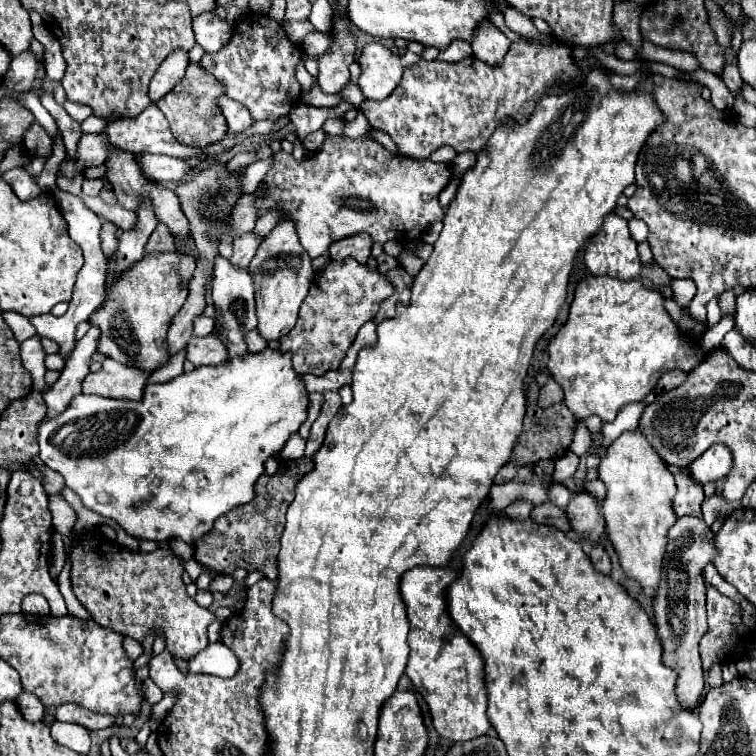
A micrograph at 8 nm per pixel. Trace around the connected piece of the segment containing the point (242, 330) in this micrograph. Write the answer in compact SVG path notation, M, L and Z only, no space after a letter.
M219 257L215 265L215 279L213 279L213 303L215 311L219 315L219 325L217 335L225 341L229 349L229 357L243 355L247 353L243 335L251 329L257 327L257 315L255 315L255 293L253 293L253 277L249 277L247 269L237 269L237 265L231 265L227 259Z

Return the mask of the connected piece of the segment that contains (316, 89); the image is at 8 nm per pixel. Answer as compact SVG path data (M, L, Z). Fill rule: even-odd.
M317 83L301 99L303 103L315 107L335 107L342 102L340 94L325 94Z

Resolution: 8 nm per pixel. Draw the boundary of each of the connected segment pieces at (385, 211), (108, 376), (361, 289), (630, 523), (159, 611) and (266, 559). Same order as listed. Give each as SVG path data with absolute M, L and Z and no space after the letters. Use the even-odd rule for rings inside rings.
M327 135L321 149L315 153L315 157L305 159L297 163L293 155L281 151L275 155L273 169L265 175L265 181L271 185L267 195L263 199L257 199L259 215L275 207L277 203L283 207L283 217L291 217L297 223L297 233L301 239L301 245L309 253L311 259L319 255L327 255L327 249L333 241L367 233L375 243L387 243L391 239L399 243L409 243L413 239L421 239L423 233L431 223L437 223L443 219L445 211L439 203L439 193L451 179L451 167L445 163L435 161L413 161L409 157L397 157L391 151L387 151L381 143L377 143L371 135L363 135L357 139L351 137L331 137Z
M105 359L101 371L89 373L83 381L85 395L99 395L119 401L137 401L143 395L149 373Z
M355 259L331 261L325 269L315 275L315 281L305 297L297 325L289 335L281 339L281 351L293 353L293 367L297 373L325 375L331 369L339 369L347 349L357 337L361 325L371 321L381 301L393 295L393 287L385 275L369 271L365 265L359 265Z
M637 429L625 431L607 447L599 463L599 477L607 487L607 497L603 501L607 535L619 557L621 569L645 591L655 593L661 581L665 537L677 521L671 505L675 493L673 475Z
M77 533L71 543L69 561L73 593L101 627L143 643L157 625L155 633L165 637L165 649L181 659L191 659L207 647L207 627L217 617L187 595L181 581L183 563L171 549L161 547L151 553L133 553L115 541Z
M301 457L301 459L291 459L291 461L281 461L279 465L279 471L273 475L273 477L267 477L267 475L261 475L257 479L257 485L255 485L255 497L253 501L249 501L245 507L237 507L233 511L229 511L227 515L219 517L215 521L215 527L207 533L207 537L201 537L193 549L195 549L195 561L199 565L203 565L205 569L211 569L213 573L217 575L233 575L235 569L243 567L247 571L263 571L267 575L267 579L275 581L277 579L277 555L279 555L279 547L281 547L281 533L283 533L283 525L285 525L285 513L287 513L287 507L289 503L293 501L295 497L295 485L301 481L301 477L305 473L309 473L313 469L313 461L307 459L307 457Z

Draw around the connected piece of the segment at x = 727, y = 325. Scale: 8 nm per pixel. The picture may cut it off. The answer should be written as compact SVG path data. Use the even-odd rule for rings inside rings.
M723 315L721 323L715 325L715 327L710 327L706 330L703 335L700 346L701 349L706 353L709 349L715 349L720 347L721 339L735 327L735 319L731 315Z

